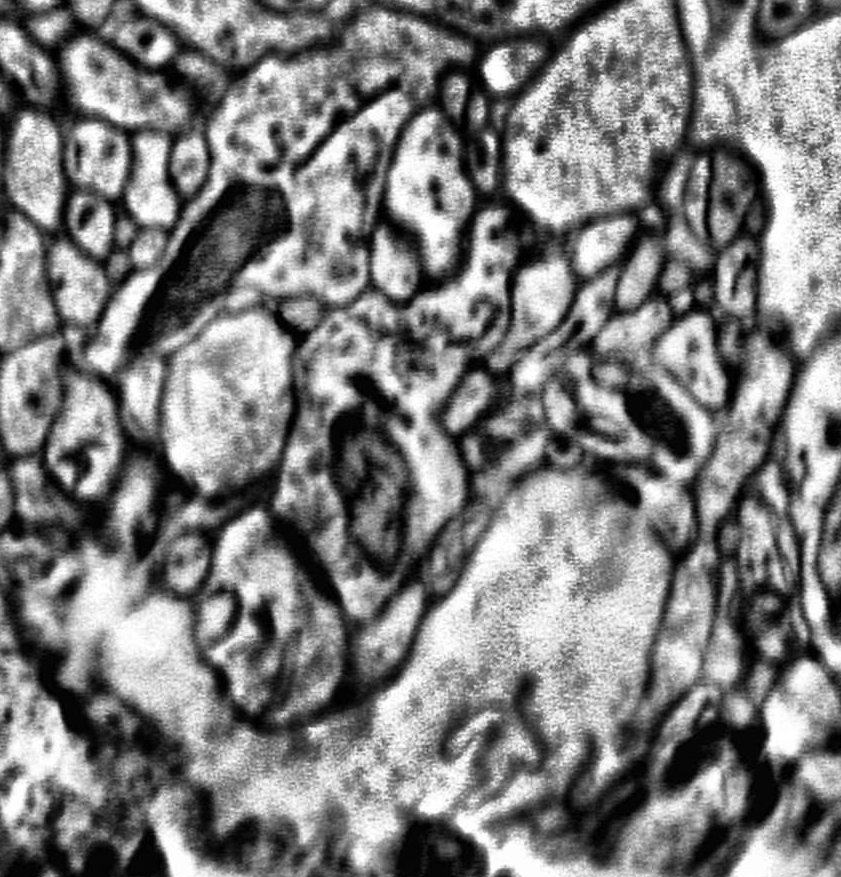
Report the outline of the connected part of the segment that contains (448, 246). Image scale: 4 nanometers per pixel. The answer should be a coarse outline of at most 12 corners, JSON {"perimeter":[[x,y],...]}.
{"perimeter":[[417,112],[388,168],[389,214],[423,271],[460,256],[478,193],[448,164],[441,113]]}

